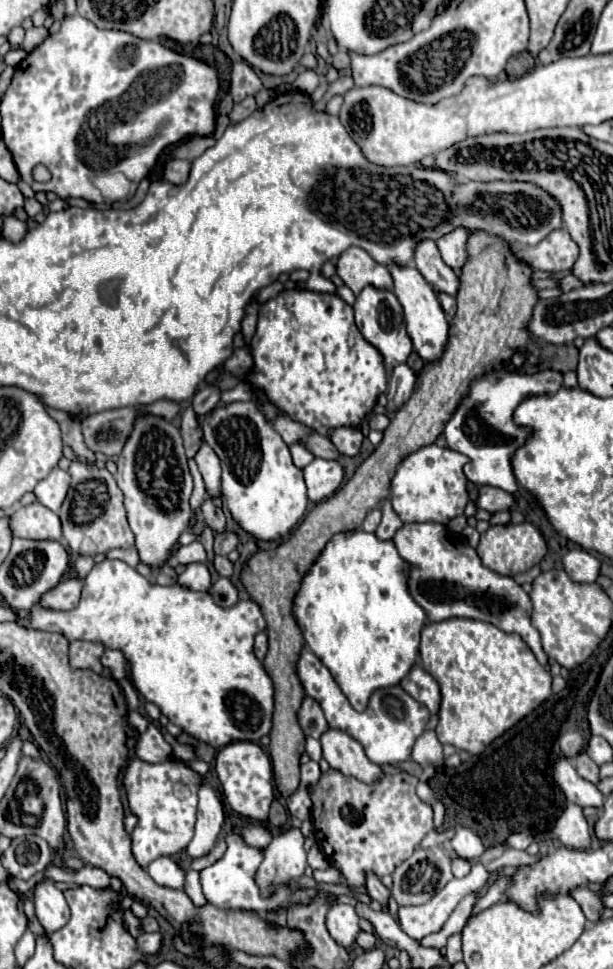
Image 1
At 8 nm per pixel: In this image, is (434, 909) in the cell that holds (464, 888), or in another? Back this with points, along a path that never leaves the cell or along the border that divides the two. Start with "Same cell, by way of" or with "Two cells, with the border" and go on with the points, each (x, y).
Same cell, by way of (452, 900)

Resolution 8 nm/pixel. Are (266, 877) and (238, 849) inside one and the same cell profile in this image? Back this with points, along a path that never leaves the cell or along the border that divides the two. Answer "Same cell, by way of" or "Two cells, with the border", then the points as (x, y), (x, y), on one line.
Two cells, with the border (263, 849), (264, 858), (261, 864), (258, 865), (256, 873), (256, 881), (262, 895), (266, 897), (273, 895), (280, 885), (292, 883)

